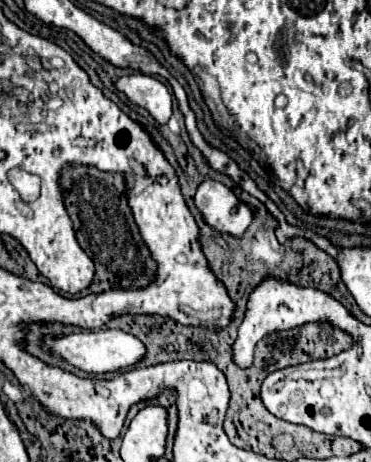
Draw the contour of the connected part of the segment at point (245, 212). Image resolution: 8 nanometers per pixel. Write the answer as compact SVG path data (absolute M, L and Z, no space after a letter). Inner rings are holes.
M209 177L199 183L195 205L211 227L233 237L241 237L253 219L251 209L241 203L227 185Z

